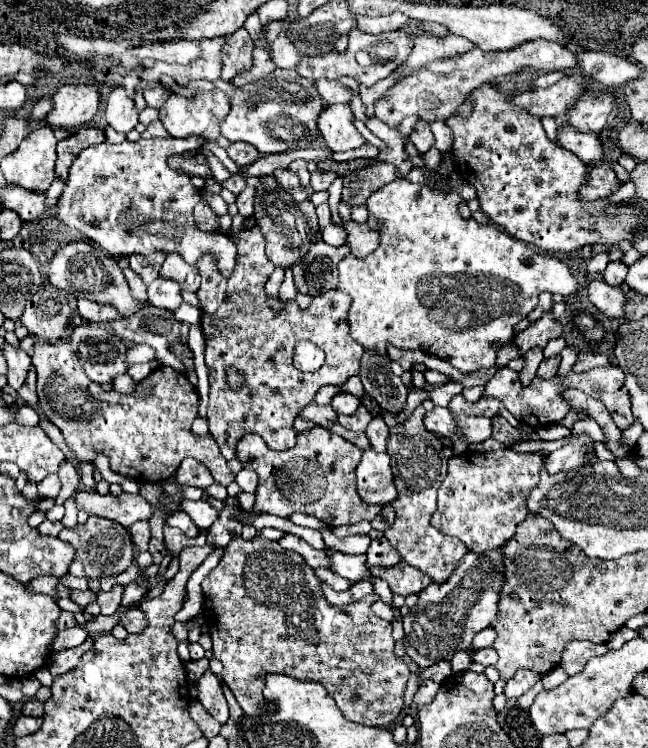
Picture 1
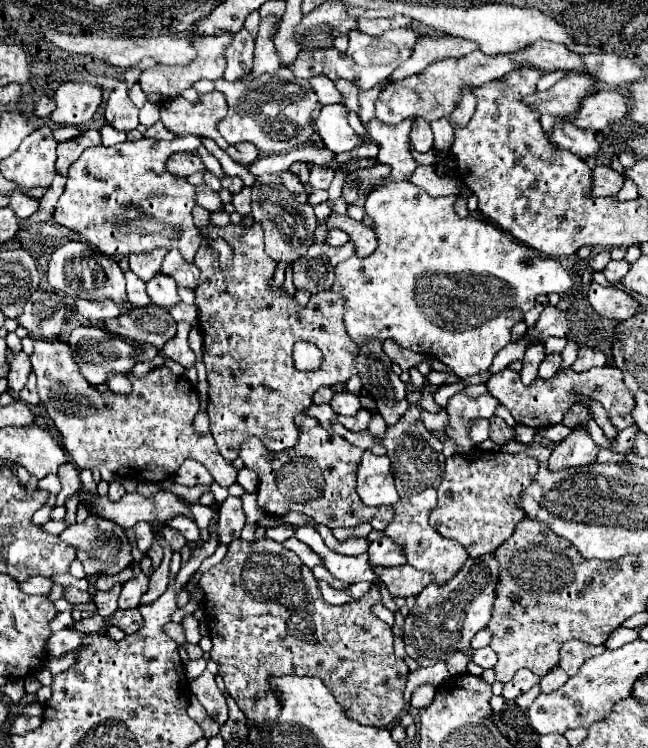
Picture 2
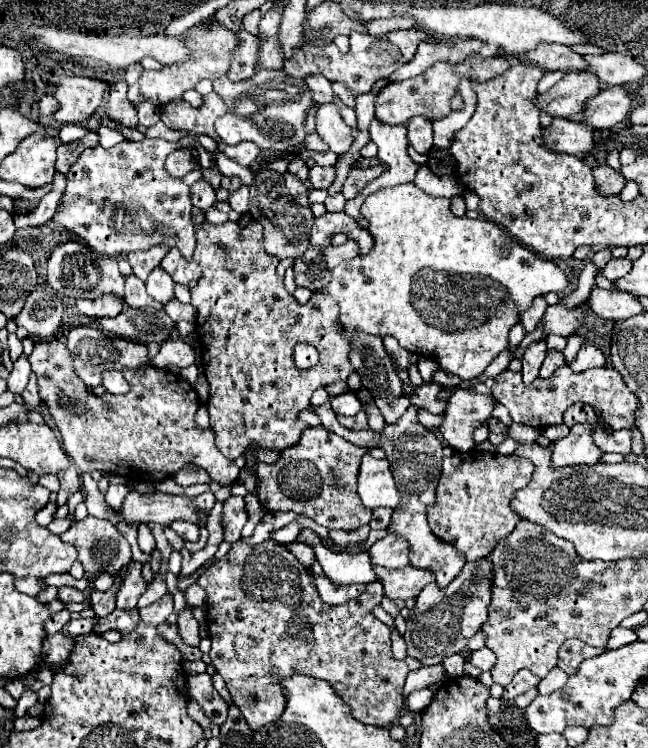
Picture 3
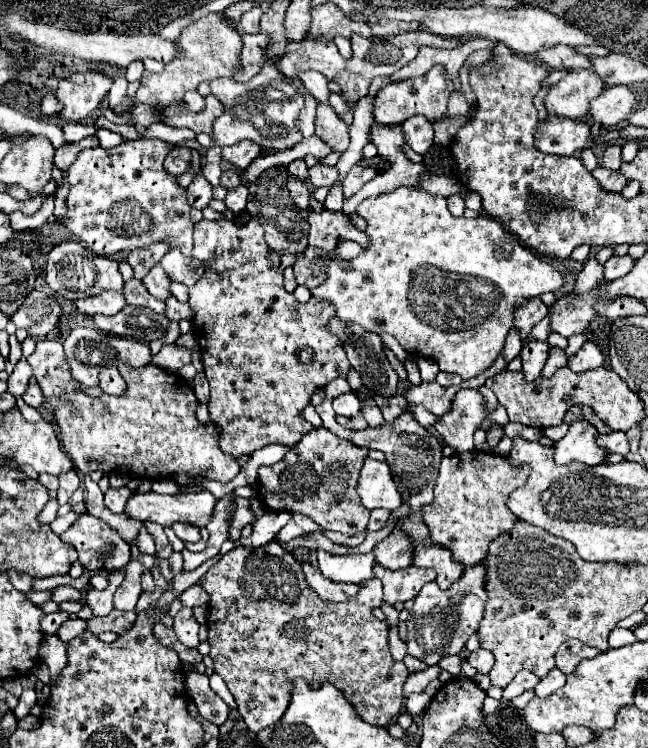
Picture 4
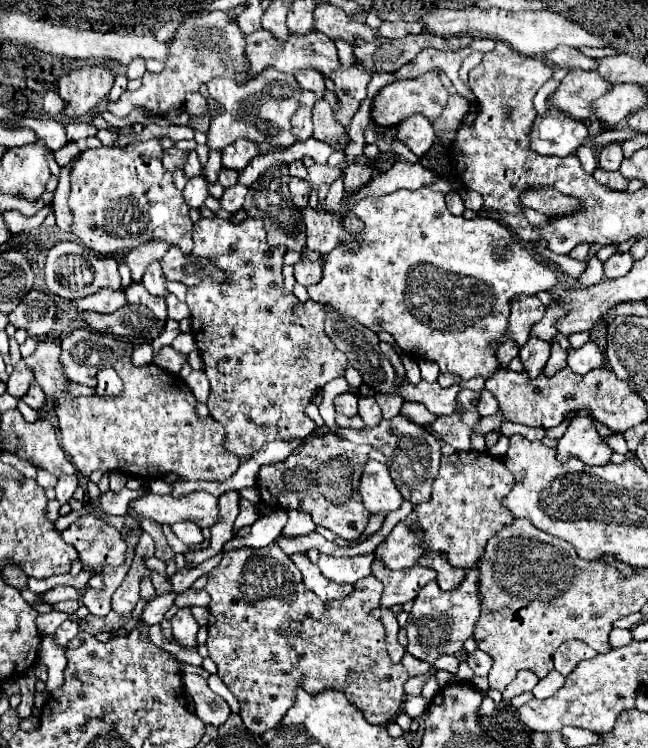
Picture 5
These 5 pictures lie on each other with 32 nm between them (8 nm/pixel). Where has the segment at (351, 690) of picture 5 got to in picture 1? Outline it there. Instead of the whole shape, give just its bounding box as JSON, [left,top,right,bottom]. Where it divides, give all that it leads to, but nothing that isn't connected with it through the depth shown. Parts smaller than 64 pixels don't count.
[202,536,410,726]

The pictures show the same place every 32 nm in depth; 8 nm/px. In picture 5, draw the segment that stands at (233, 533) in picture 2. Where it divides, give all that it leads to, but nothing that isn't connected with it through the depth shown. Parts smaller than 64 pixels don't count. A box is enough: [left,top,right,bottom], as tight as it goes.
[234,498,260,532]

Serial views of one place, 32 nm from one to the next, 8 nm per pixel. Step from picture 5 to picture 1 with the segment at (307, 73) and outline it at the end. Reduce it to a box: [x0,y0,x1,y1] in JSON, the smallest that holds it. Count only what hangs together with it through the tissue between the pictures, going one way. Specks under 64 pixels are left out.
[314,78,352,104]

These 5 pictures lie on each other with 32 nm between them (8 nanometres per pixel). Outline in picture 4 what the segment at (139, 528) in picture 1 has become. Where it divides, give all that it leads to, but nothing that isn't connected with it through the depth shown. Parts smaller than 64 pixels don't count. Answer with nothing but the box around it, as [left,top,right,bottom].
[138,528,154,554]

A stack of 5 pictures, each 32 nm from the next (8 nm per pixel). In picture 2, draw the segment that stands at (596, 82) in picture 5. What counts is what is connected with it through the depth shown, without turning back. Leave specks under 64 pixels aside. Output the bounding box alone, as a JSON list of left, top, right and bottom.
[524,72,596,118]

